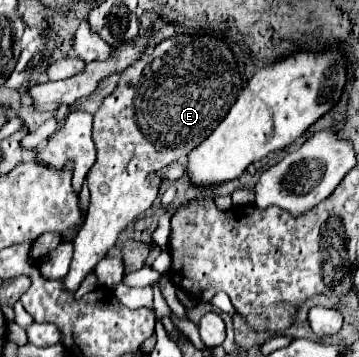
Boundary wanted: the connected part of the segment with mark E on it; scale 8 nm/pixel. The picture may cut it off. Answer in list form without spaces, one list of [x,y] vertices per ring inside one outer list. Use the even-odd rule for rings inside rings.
[[[175,35],[155,49],[135,61],[119,77],[119,83],[111,95],[107,95],[101,107],[93,115],[93,143],[97,149],[97,161],[87,173],[87,185],[91,191],[91,203],[85,217],[85,225],[77,233],[73,247],[75,255],[71,261],[71,271],[63,279],[67,291],[77,291],[85,275],[89,275],[95,265],[107,255],[115,245],[119,233],[143,211],[147,211],[157,193],[161,179],[149,179],[151,173],[161,171],[175,159],[185,159],[215,127],[225,113],[233,107],[237,93],[241,89],[241,73],[231,49],[213,35]]]

